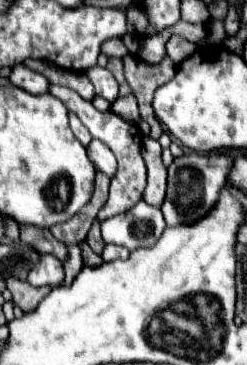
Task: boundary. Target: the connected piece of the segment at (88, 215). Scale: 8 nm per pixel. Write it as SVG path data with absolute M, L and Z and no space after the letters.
M96 170L96 190L94 190L94 196L92 200L68 222L64 224L56 224L50 228L52 236L60 242L64 242L66 246L68 244L80 244L88 230L90 230L90 224L94 222L98 210L104 206L104 202L108 200L108 186L110 186L110 178L104 176L104 172Z

